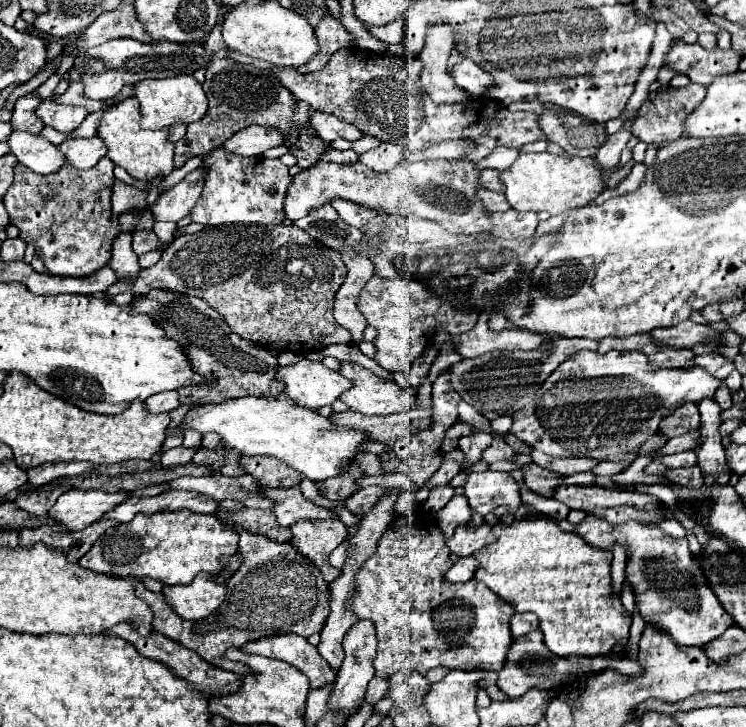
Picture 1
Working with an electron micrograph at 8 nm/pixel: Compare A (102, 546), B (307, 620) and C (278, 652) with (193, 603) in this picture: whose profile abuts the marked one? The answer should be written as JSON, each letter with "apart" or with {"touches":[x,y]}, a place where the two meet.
{"A":{"touches":[193,579]},"B":{"touches":[185,618]},"C":"apart"}

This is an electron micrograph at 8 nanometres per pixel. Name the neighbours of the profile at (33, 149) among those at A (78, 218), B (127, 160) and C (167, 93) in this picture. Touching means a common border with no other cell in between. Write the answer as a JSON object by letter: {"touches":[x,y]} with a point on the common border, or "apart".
{"A":{"touches":[39,172]},"B":"apart","C":"apart"}

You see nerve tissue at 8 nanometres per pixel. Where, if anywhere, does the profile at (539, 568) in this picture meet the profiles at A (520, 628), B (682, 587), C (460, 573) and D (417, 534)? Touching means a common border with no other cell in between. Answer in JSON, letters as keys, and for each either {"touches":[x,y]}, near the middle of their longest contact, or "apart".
{"A":{"touches":[531,613]},"B":{"touches":[590,545]},"C":{"touches":[477,566]},"D":{"touches":[495,593]}}

